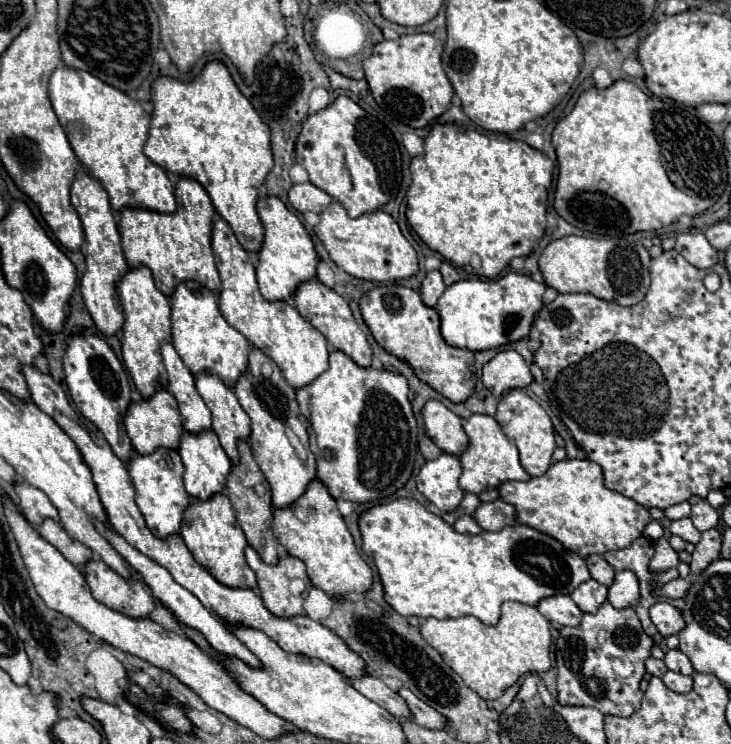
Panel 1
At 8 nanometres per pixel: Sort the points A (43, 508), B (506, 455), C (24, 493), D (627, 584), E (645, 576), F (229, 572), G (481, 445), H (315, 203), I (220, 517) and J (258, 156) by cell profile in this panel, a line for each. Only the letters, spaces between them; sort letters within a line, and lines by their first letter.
A C
B G
D
E
F I
H
J

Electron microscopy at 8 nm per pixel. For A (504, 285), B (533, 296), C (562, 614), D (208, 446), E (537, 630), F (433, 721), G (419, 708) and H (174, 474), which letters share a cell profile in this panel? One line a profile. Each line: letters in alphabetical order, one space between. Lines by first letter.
A B
C
D
E
F G
H

